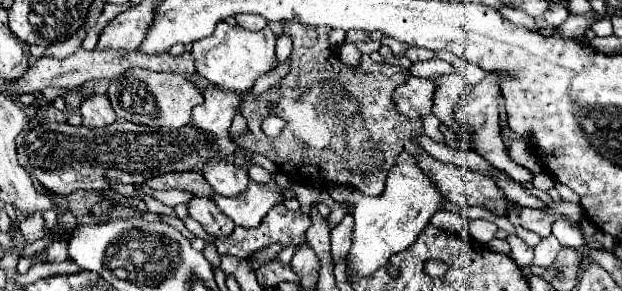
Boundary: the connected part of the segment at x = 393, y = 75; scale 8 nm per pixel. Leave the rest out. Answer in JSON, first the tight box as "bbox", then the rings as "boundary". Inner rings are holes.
{"bbox":[236,22,510,216],"boundary":[[[286,22],[284,34],[294,40],[290,72],[262,94],[244,94],[240,114],[248,120],[248,132],[236,138],[238,146],[280,162],[276,166],[292,176],[294,182],[318,188],[326,184],[344,184],[368,196],[380,196],[384,192],[386,176],[394,160],[400,152],[408,152],[424,174],[432,178],[440,194],[444,194],[444,200],[458,206],[480,206],[498,216],[508,216],[510,202],[492,176],[436,162],[414,144],[414,138],[422,134],[422,120],[404,118],[392,108],[392,90],[408,80],[406,68],[378,64],[370,56],[362,56],[358,68],[346,66],[328,46],[330,30],[324,28]],[[268,114],[280,116],[286,122],[278,138],[268,138],[260,128],[262,118]]]}

